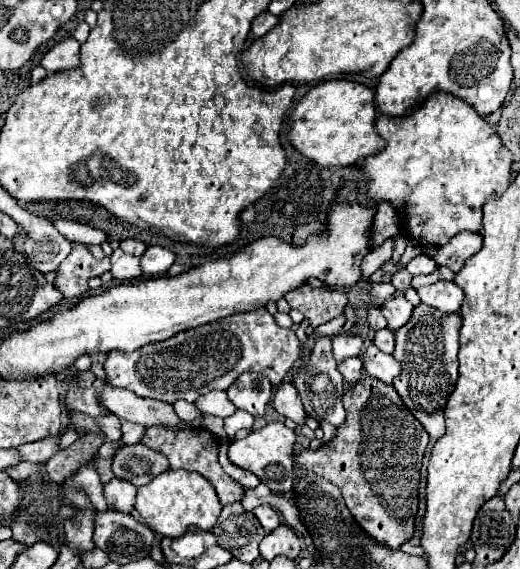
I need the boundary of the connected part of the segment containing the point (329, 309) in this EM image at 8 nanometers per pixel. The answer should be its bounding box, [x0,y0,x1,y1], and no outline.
[285,285,347,327]

